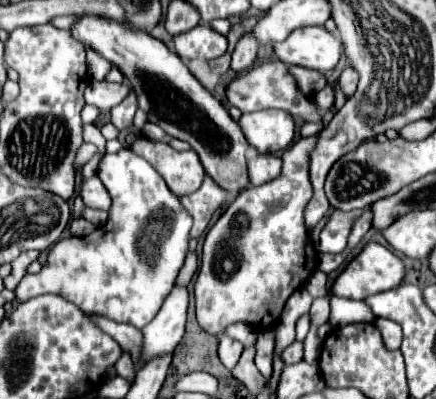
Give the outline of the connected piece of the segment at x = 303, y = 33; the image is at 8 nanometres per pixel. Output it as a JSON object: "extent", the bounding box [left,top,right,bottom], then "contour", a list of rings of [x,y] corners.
{"extent":[275,26,341,72],"contour":[[[307,26],[293,30],[287,40],[275,44],[275,54],[285,64],[303,66],[309,70],[325,72],[333,70],[341,60],[341,38],[329,32],[325,26]]]}

